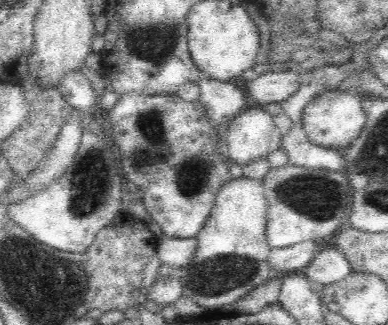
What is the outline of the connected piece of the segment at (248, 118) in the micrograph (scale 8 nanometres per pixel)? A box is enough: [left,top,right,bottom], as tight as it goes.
[226,106,284,167]

